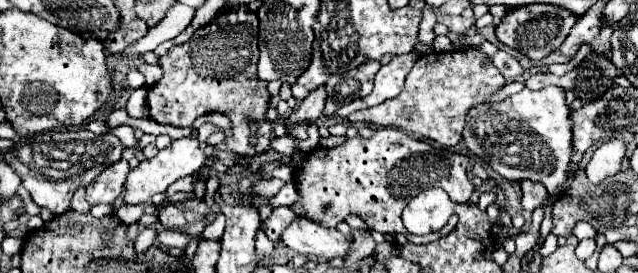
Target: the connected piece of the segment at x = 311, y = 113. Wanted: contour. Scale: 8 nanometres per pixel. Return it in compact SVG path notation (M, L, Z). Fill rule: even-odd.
M326 85L310 91L310 95L306 95L306 99L300 103L298 111L292 113L286 119L286 125L294 125L294 123L300 123L300 121L310 121L312 123L314 119L318 119L322 115L324 103L326 103Z

